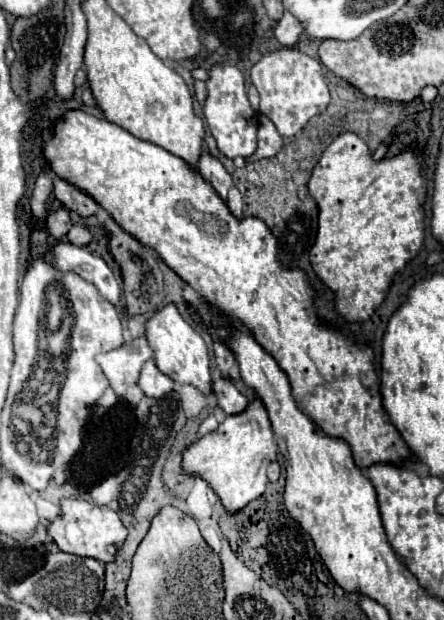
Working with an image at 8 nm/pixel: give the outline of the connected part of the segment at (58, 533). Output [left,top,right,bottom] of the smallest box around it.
[48,498,128,564]

